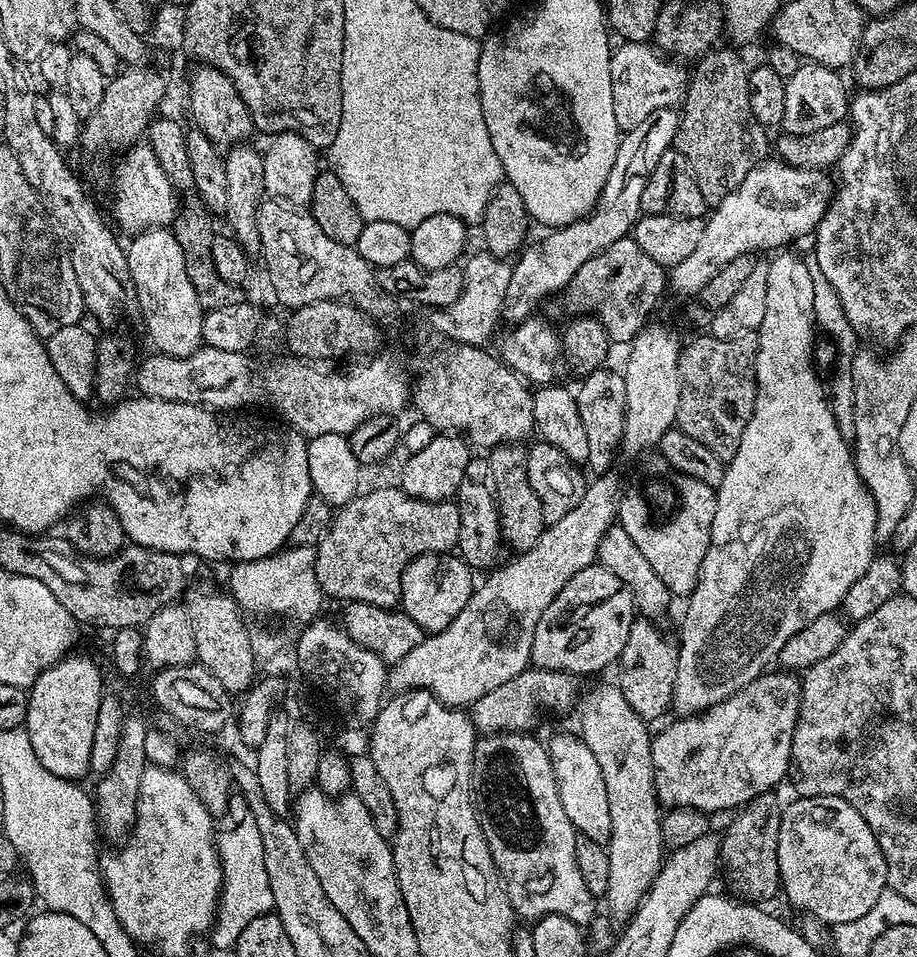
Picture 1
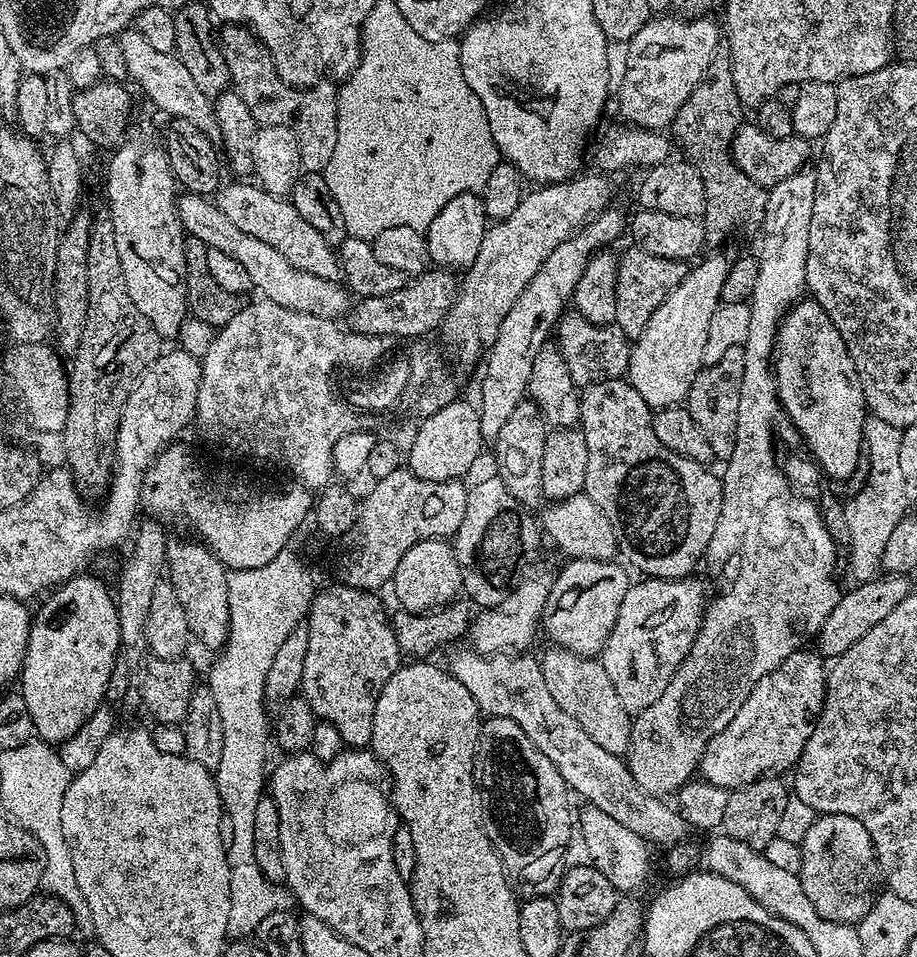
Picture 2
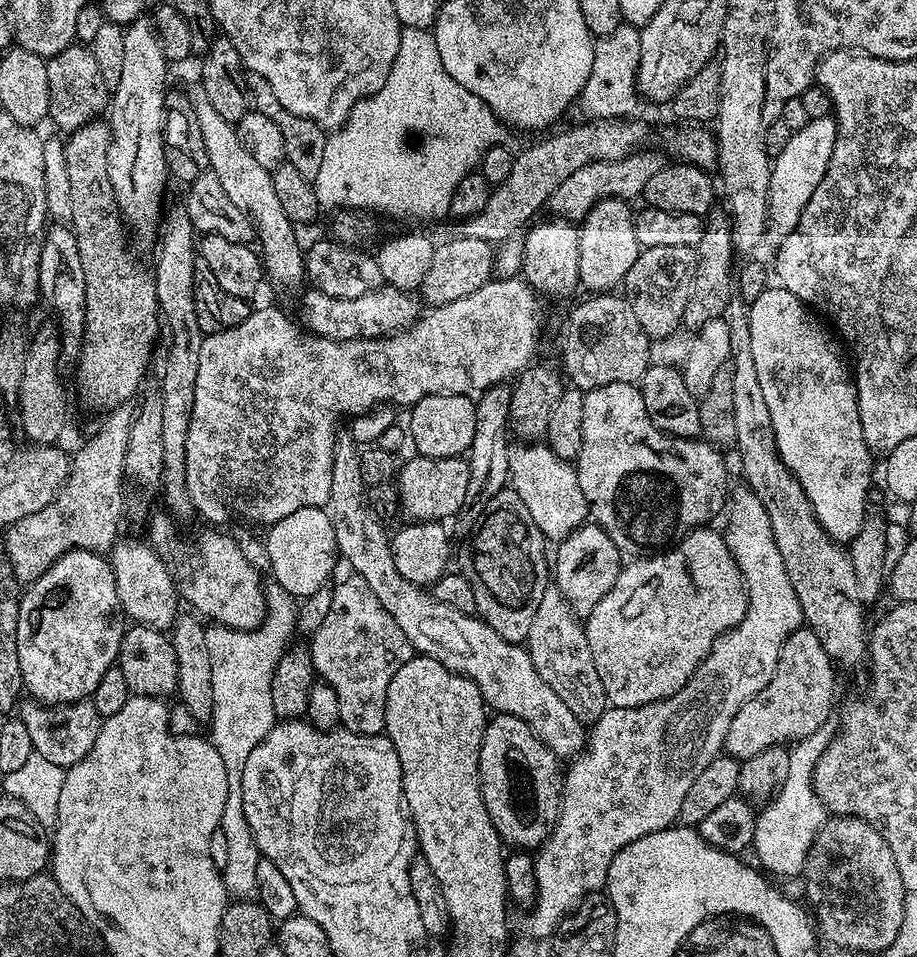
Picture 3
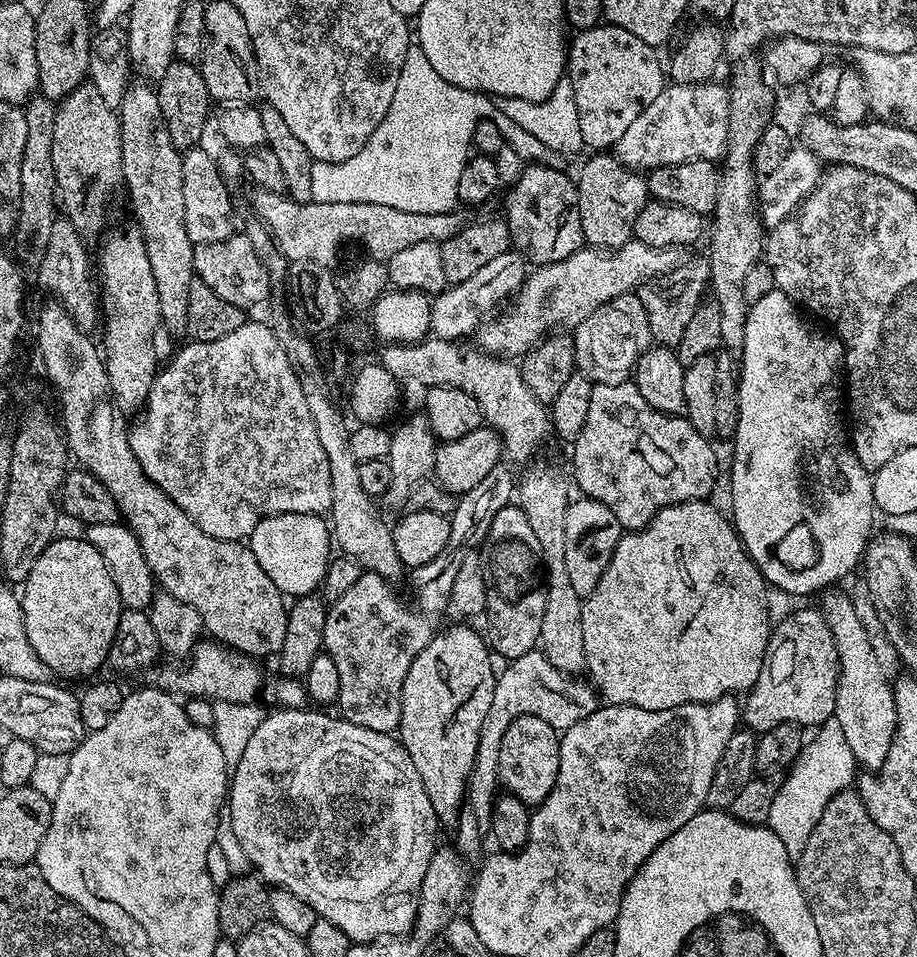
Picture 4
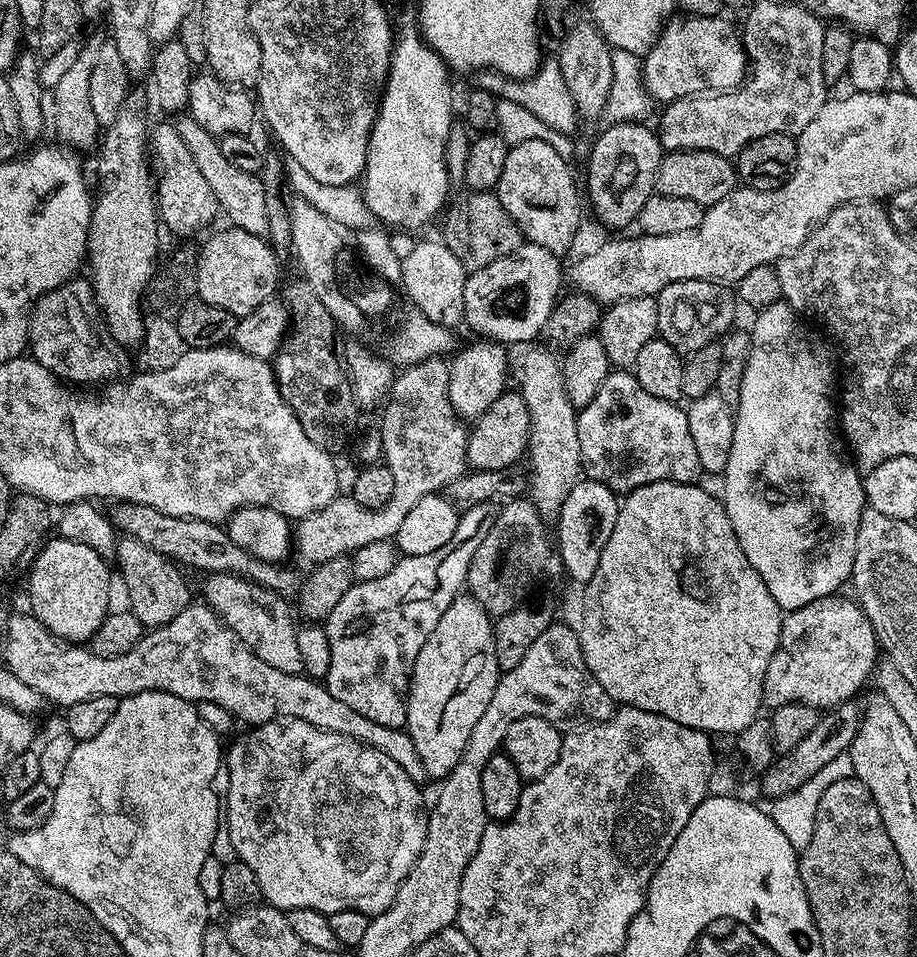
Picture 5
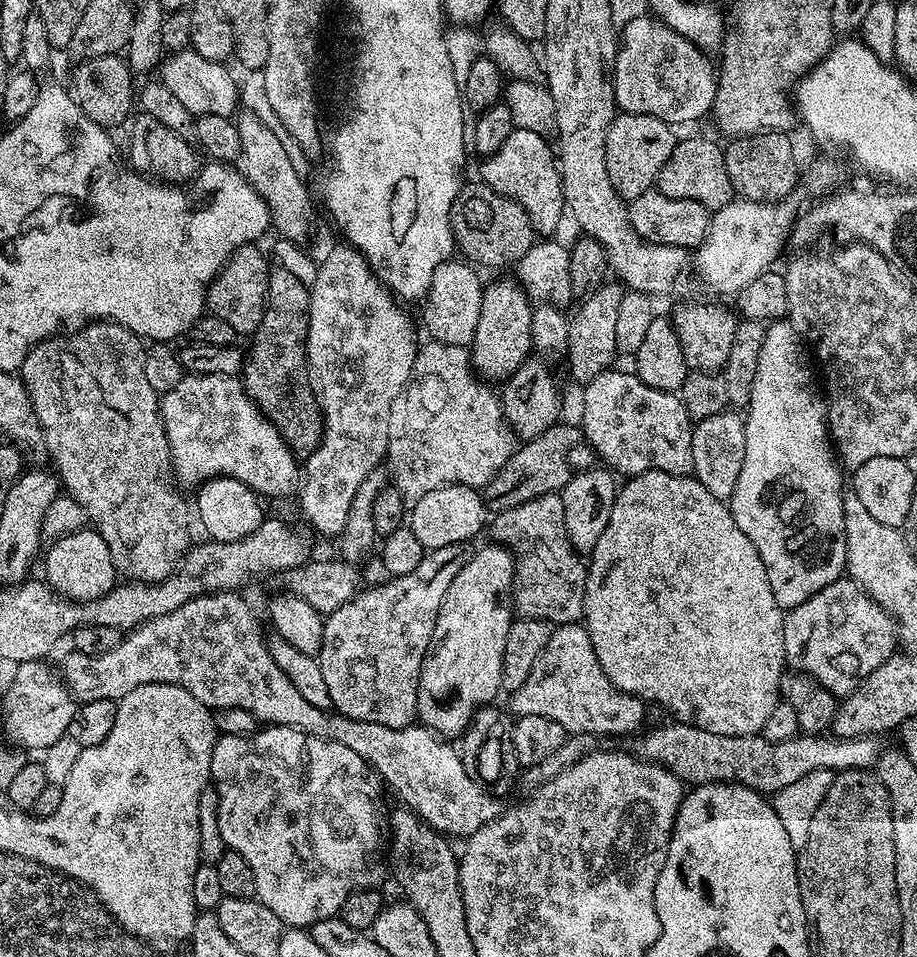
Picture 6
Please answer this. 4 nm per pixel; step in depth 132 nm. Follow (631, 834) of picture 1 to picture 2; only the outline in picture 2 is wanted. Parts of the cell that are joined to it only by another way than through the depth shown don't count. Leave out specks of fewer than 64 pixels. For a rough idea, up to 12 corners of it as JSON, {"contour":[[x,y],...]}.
{"contour":[[548,646],[554,702],[623,757],[633,717],[599,659]]}

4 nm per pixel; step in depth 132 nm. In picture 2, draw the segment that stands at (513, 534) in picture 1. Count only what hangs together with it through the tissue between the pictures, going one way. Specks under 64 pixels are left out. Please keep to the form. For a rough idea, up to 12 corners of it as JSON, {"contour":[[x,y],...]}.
{"contour":[[530,398],[514,406],[496,448],[495,475],[525,509],[544,496],[549,429]]}

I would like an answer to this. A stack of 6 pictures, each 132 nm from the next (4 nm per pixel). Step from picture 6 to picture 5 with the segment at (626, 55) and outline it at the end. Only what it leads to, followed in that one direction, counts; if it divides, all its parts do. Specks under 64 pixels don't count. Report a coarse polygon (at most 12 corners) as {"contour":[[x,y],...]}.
{"contour":[[676,14],[642,57],[653,101],[719,94],[749,71],[741,33]]}

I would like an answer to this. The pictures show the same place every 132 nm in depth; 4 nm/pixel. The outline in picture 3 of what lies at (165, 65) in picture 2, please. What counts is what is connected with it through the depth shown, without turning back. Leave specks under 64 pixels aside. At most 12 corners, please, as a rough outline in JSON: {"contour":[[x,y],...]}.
{"contour":[[203,88],[186,95],[210,171],[245,212],[267,279],[305,279],[297,229],[271,171],[242,146]]}

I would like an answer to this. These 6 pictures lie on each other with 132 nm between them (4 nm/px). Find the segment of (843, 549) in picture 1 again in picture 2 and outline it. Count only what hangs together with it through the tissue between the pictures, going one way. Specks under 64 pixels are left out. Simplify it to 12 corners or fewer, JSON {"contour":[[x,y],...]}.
{"contour":[[815,171],[767,189],[746,370],[707,555],[740,559],[626,763],[697,775],[842,595],[836,540],[772,449],[770,367],[806,292]]}

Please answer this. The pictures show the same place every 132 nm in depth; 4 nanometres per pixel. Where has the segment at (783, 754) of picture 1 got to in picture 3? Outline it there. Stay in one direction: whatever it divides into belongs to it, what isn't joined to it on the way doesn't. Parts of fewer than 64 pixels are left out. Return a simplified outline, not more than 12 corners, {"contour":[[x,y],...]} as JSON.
{"contour":[[804,626],[772,680],[734,714],[742,762],[814,734],[833,715],[833,660]]}

